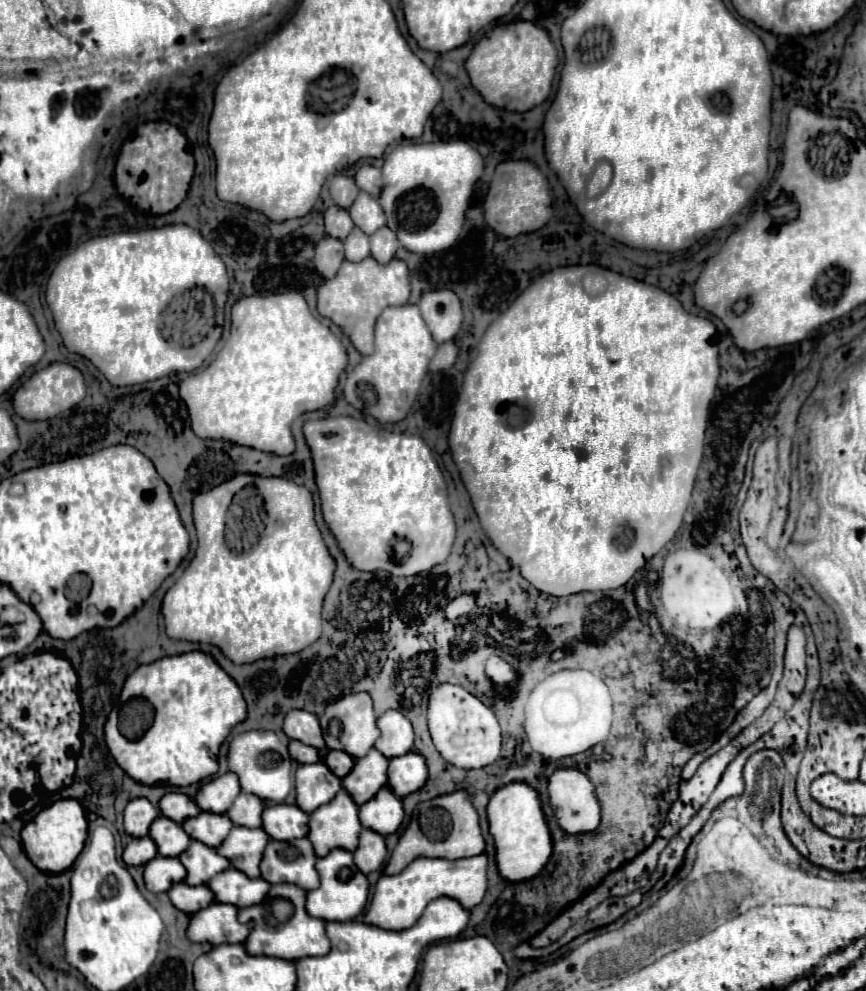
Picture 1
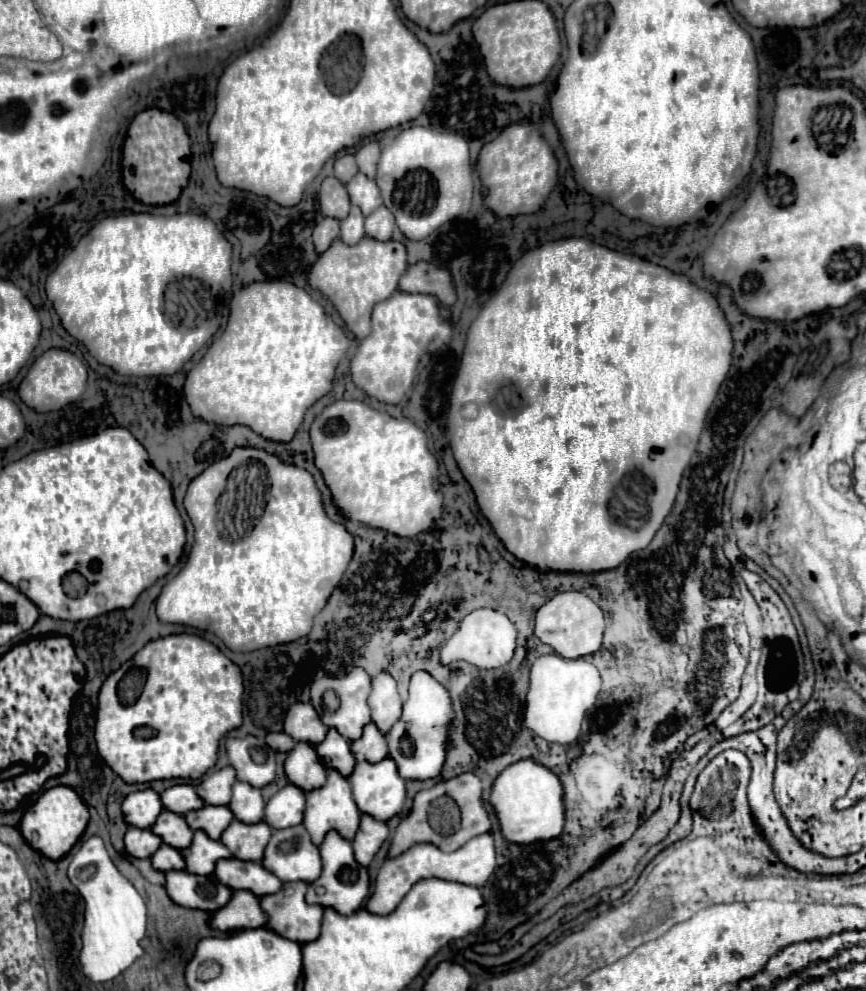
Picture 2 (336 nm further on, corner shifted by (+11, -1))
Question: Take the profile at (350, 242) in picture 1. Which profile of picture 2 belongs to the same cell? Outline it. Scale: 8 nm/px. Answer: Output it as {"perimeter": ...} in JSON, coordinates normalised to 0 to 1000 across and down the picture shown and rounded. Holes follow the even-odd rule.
{"perimeter":[[[406,208],[404,216],[393,226],[393,240],[406,248],[406,246],[413,246],[418,238],[423,238],[420,236],[420,216],[416,214],[413,208]]]}

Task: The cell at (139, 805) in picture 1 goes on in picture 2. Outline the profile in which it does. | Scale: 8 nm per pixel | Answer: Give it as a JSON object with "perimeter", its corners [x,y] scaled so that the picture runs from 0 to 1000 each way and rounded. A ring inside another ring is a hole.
{"perimeter":[[[176,795],[148,801],[141,811],[145,829],[157,836],[173,836],[187,817],[189,811],[185,807],[185,801],[180,801]]]}

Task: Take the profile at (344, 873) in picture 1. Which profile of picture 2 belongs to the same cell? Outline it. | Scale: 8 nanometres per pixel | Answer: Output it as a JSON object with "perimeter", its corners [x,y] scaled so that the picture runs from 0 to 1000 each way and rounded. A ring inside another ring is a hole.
{"perimeter":[[[386,838],[379,840],[376,848],[370,852],[370,860],[372,860],[372,870],[374,870],[372,884],[358,892],[356,902],[353,902],[353,910],[383,914],[388,920],[395,920],[395,922],[411,920],[425,904],[425,894],[427,894],[425,878],[409,868],[409,858],[406,858],[404,848],[395,846]]]}

